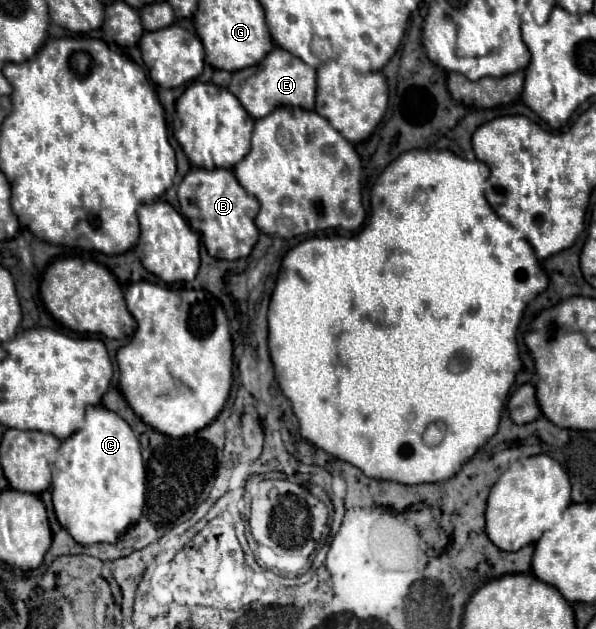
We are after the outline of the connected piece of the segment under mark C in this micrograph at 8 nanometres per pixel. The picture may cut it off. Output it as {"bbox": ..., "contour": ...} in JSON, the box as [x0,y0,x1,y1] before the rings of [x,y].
{"bbox":[48,406,145,542],"contour":[[[89,406],[81,430],[61,442],[59,458],[53,470],[53,482],[48,489],[52,492],[52,503],[59,524],[65,526],[77,542],[115,542],[127,528],[137,522],[145,504],[145,463],[139,440],[129,424],[105,406]]]}

